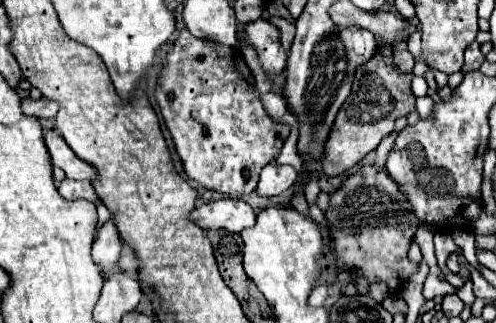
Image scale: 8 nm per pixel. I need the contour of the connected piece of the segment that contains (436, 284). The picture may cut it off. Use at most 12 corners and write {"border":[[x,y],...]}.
{"border":[[438,265],[430,267],[426,277],[424,295],[448,295],[457,291],[448,281],[442,281]]}

